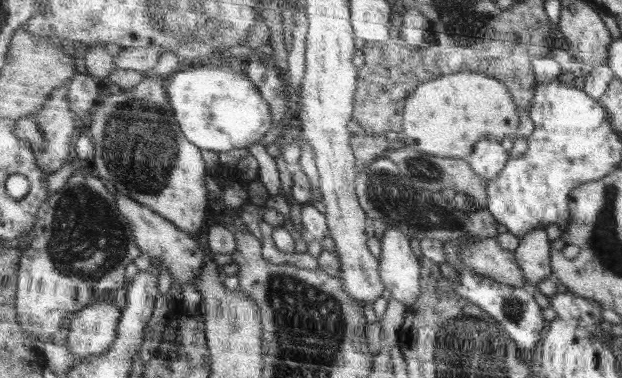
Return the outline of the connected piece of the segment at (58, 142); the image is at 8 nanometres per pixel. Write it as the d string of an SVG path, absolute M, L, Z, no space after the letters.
M66 85L58 87L51 92L50 98L43 104L36 115L24 117L17 122L18 129L21 130L22 136L30 141L31 148L35 151L36 159L40 167L47 172L53 173L59 171L70 154L70 142L74 134L74 120L70 116L70 100L66 100Z

